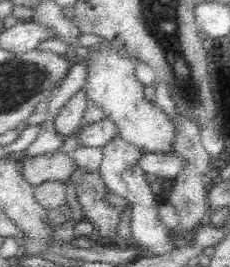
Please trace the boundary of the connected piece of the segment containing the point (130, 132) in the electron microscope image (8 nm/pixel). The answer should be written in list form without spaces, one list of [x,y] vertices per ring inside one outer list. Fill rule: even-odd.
[[[94,46],[94,54],[90,59],[77,59],[83,61],[89,67],[89,74],[84,83],[84,90],[93,102],[105,113],[117,126],[118,135],[128,144],[134,145],[141,153],[174,153],[176,123],[158,107],[153,101],[147,101],[144,94],[144,86],[137,80],[134,62],[124,59],[113,50],[106,47]]]

